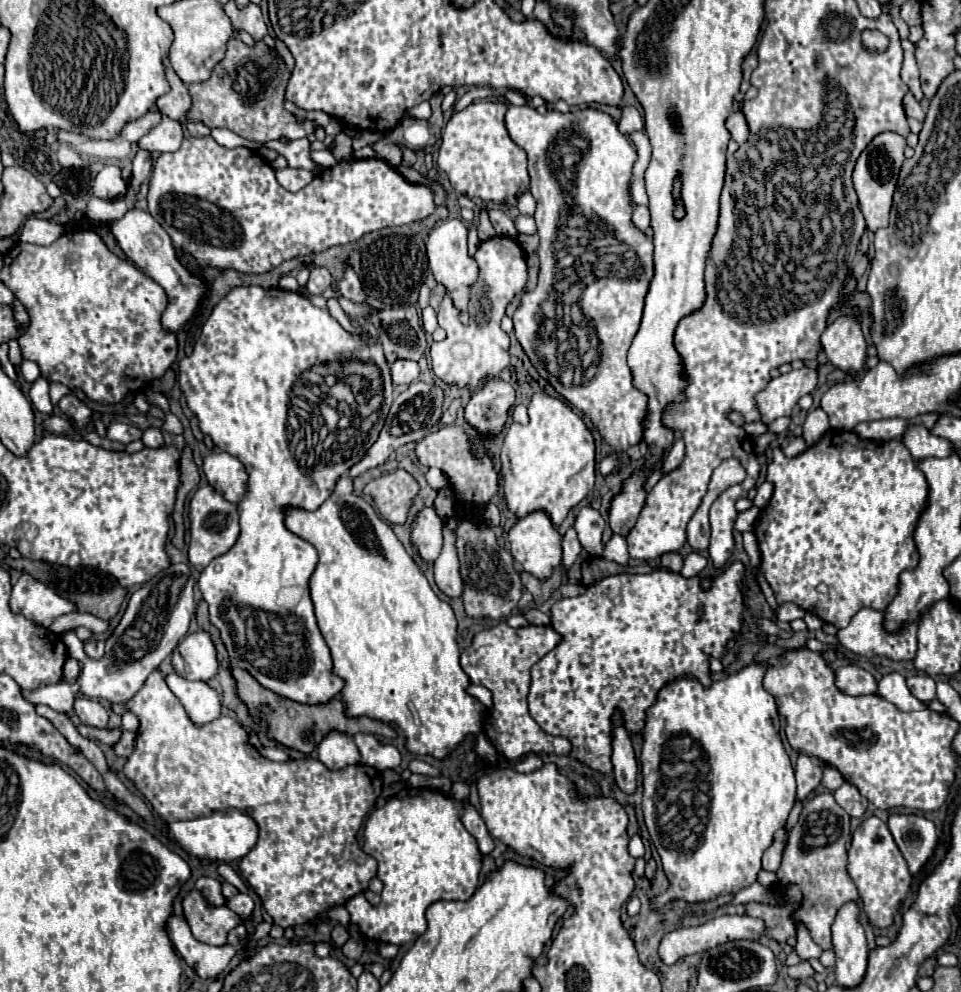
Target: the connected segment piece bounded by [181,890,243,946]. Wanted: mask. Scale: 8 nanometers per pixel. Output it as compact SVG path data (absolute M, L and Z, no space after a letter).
M191 890L181 904L183 904L183 916L193 936L203 944L223 946L227 940L227 932L243 922L225 904L211 906L201 890Z

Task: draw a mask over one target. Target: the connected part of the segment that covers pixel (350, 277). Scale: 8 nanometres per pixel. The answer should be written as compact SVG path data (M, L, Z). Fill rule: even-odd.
M347 268L345 272L345 278L339 282L339 290L343 294L343 298L349 298L353 302L361 302L363 304L363 288L361 288L361 280L359 276Z

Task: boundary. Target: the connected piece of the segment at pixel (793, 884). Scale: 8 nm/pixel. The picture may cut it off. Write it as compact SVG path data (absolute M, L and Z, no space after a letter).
M831 792L825 794L817 794L815 798L807 800L803 804L799 822L795 824L795 828L789 834L789 842L787 848L783 852L783 860L781 866L777 870L779 876L779 892L787 898L785 906L765 906L765 904L757 904L757 902L749 902L745 914L755 916L765 920L767 924L767 936L777 940L777 942L785 942L789 936L795 936L795 922L803 922L809 930L813 940L823 948L831 948L831 924L835 920L837 910L847 902L847 900L859 900L857 888L853 884L853 880L847 874L847 838L851 836L849 830L849 814L835 802Z

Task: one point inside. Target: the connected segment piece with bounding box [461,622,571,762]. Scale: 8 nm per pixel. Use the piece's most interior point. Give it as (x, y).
(510, 728)

